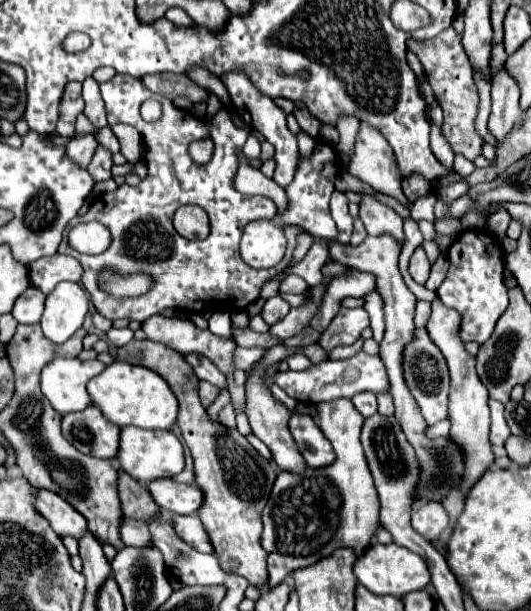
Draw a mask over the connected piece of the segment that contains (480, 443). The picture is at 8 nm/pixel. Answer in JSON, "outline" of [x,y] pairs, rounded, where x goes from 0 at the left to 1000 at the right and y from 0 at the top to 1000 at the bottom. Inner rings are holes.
{"outline":[[[823,486],[812,494],[812,517],[804,524],[804,543],[812,556],[827,566],[834,576],[842,599],[846,599],[846,615],[849,615],[849,638],[846,638],[846,687],[849,687],[849,717],[872,733],[876,740],[876,779],[868,799],[876,802],[887,795],[925,759],[928,759],[928,740],[921,727],[921,664],[917,664],[917,635],[906,628],[898,609],[895,609],[895,586],[879,579],[872,556],[864,553],[864,534],[868,520],[861,507],[838,504],[831,491]]]}

